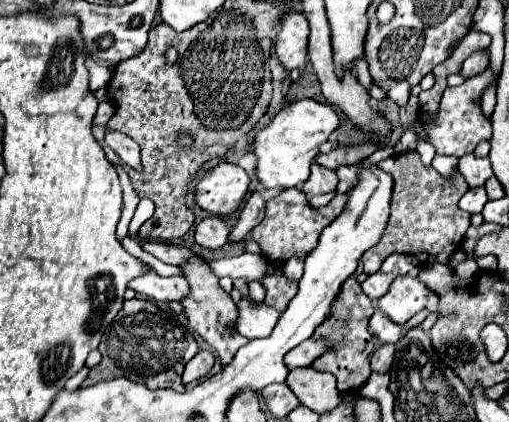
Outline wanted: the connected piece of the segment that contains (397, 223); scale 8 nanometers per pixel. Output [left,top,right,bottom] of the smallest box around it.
[361,152,471,274]

